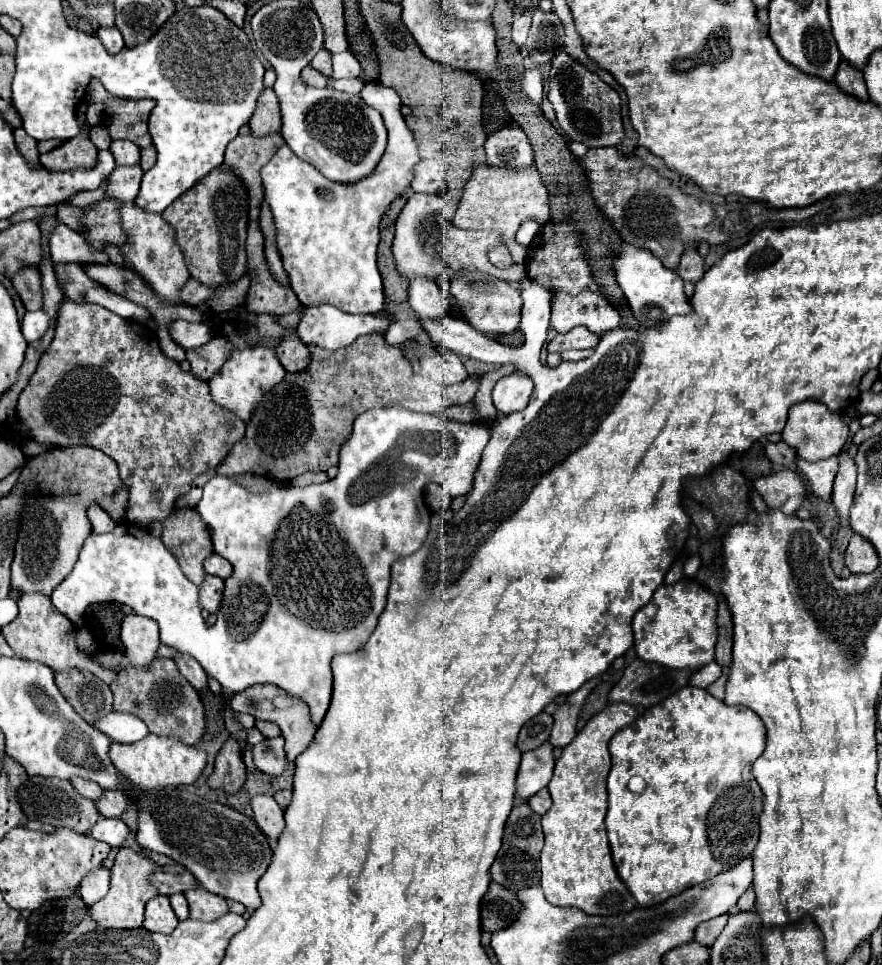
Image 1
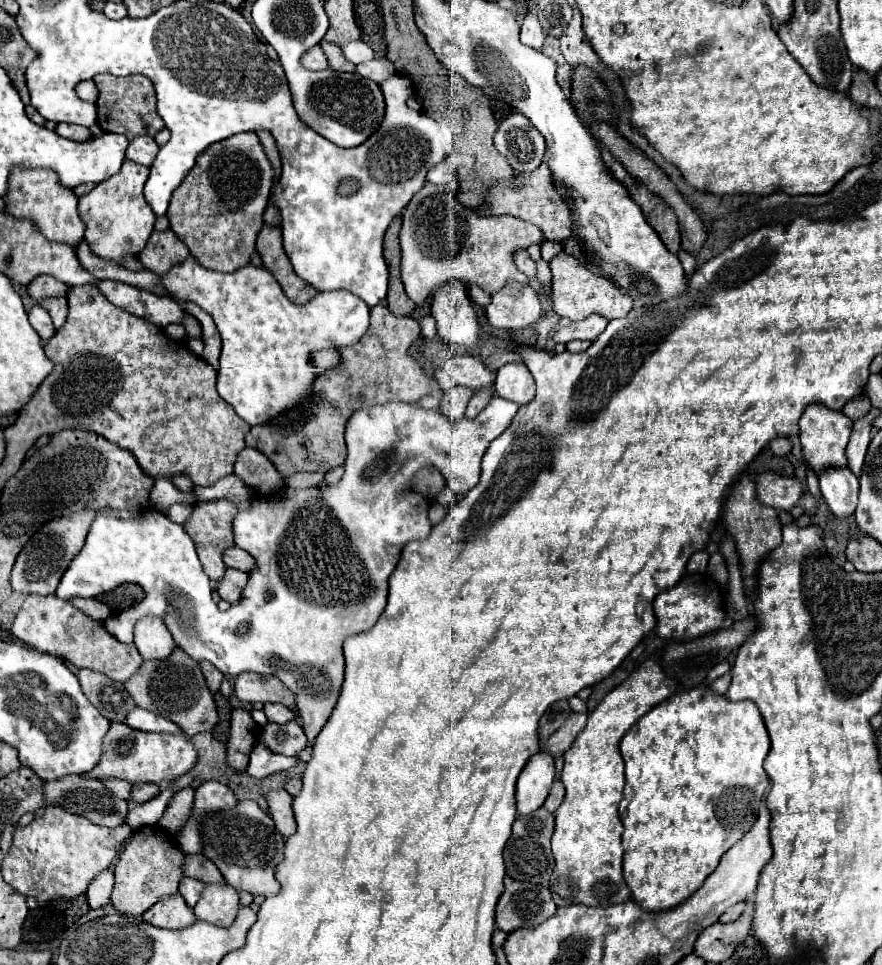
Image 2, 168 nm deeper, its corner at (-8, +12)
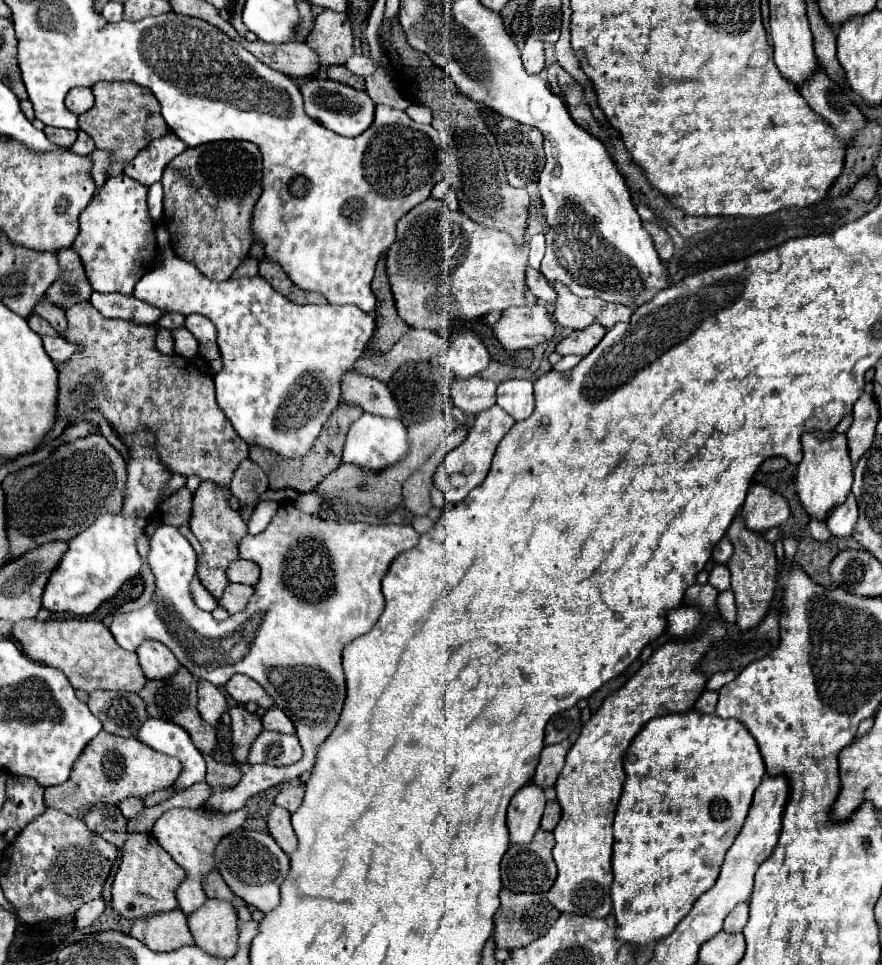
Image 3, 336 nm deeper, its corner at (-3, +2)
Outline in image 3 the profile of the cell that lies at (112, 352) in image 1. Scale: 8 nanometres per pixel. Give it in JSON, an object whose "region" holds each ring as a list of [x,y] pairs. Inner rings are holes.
{"region":[[[87,300],[69,306],[65,314],[67,330],[61,336],[75,344],[77,352],[57,366],[57,420],[77,424],[81,422],[83,414],[99,410],[103,420],[117,432],[119,438],[127,438],[137,430],[151,430],[155,434],[153,446],[159,454],[159,460],[171,474],[181,474],[185,478],[197,476],[201,482],[209,480],[217,486],[229,488],[235,468],[249,456],[249,446],[239,438],[223,410],[217,406],[213,378],[193,366],[193,360],[189,358],[161,354],[155,348],[155,326],[137,326],[125,320],[103,318]]]}

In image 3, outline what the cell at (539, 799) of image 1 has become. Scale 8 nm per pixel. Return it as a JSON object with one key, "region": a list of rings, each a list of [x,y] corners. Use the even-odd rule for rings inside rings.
{"region":[[[547,802],[545,814],[541,818],[541,828],[543,830],[553,830],[557,826],[559,818],[561,818],[561,806],[557,802]]]}

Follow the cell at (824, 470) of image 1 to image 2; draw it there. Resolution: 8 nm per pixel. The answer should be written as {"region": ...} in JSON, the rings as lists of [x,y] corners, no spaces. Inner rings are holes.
{"region":[[[828,468],[820,476],[822,496],[836,518],[848,518],[858,504],[858,478],[848,468]]]}

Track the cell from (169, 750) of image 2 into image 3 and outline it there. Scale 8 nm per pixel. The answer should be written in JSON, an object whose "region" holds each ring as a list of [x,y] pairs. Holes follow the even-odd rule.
{"region":[[[99,732],[91,744],[87,744],[83,756],[73,764],[71,778],[61,786],[51,786],[45,790],[45,802],[51,808],[63,810],[75,818],[81,816],[85,808],[97,802],[119,804],[127,796],[147,796],[163,788],[171,788],[179,778],[183,766],[173,756],[161,754],[137,738],[121,738],[115,734]]]}

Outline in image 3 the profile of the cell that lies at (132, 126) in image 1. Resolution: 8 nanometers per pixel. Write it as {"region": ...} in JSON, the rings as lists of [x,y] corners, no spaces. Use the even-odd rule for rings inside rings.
{"region":[[[99,82],[91,90],[95,94],[95,106],[79,116],[79,126],[95,140],[97,148],[115,152],[119,170],[131,162],[139,150],[169,132],[167,124],[159,116],[159,102],[149,88],[135,82]]]}

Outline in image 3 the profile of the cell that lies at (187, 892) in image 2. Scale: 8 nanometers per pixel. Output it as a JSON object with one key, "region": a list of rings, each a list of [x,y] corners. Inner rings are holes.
{"region":[[[171,808],[167,810],[153,826],[153,836],[157,838],[157,842],[169,852],[169,856],[187,872],[187,878],[185,882],[177,888],[177,902],[179,902],[179,908],[185,912],[185,914],[191,914],[195,912],[205,900],[205,892],[201,888],[201,880],[207,872],[211,872],[215,868],[213,864],[213,850],[217,846],[217,842],[243,826],[247,818],[247,812],[245,810],[239,810],[239,812],[231,812],[231,816],[219,816],[219,814],[213,814],[213,812],[203,812],[201,808],[199,810],[189,810],[189,808]]]}

